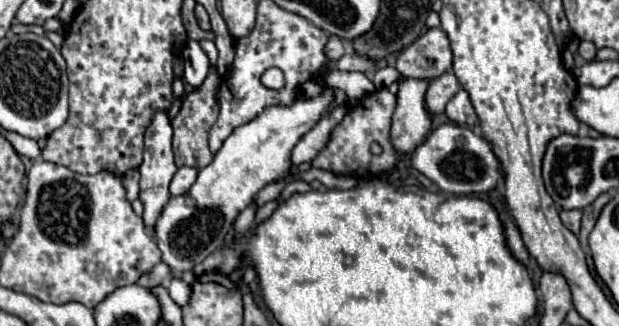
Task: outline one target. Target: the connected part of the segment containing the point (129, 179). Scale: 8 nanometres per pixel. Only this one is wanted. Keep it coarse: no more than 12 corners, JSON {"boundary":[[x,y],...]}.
{"boundary":[[128,170],[122,176],[126,200],[138,198],[138,170]]}

